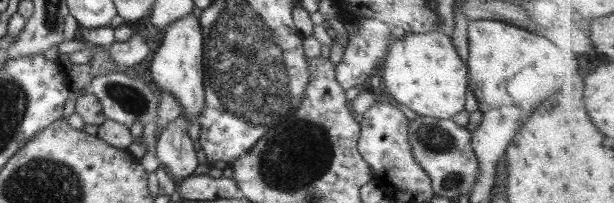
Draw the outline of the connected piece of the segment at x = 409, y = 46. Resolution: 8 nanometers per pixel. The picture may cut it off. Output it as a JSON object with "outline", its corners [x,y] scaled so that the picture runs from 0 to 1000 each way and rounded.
{"outline":[[[710,148],[660,163],[655,192],[634,222],[625,281],[621,419],[624,473],[640,507],[656,517],[679,571],[735,586],[756,532],[759,350],[735,192],[720,163]]]}

